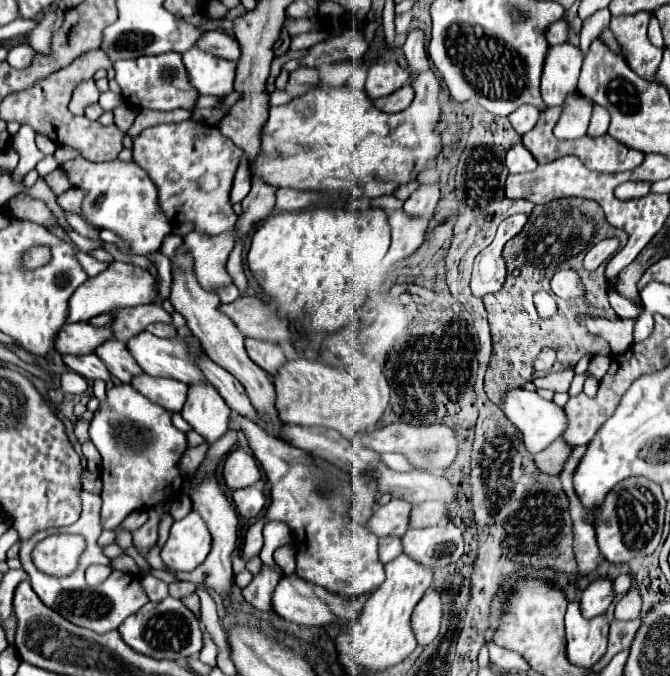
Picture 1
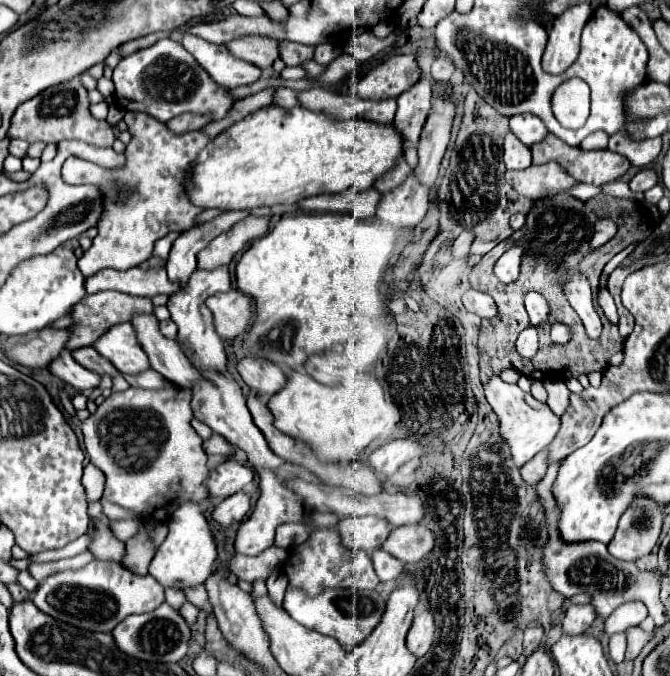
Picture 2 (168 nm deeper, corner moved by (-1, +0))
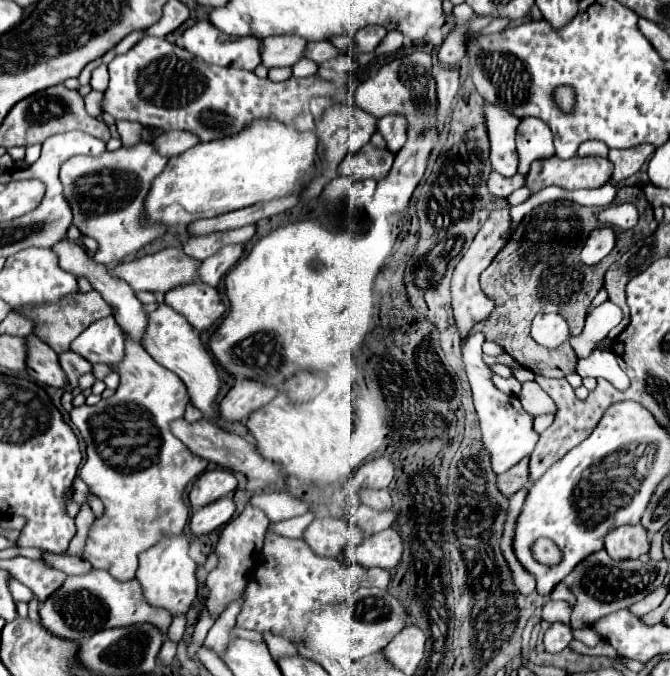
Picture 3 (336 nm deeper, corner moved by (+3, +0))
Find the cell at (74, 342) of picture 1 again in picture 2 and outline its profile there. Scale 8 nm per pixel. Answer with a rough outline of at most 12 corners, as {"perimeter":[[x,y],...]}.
{"perimeter":[[44,328],[10,336],[4,354],[16,364],[44,368],[66,350],[68,330]]}

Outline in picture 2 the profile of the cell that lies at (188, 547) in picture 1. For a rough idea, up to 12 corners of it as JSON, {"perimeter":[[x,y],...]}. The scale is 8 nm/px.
{"perimeter":[[200,504],[168,520],[148,574],[180,590],[202,584],[218,550]]}

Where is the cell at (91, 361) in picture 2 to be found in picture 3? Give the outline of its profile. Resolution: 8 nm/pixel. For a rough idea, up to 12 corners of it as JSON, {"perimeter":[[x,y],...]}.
{"perimeter":[[74,352],[60,354],[60,366],[68,374],[64,390],[74,390],[78,378],[92,372],[92,364]]}

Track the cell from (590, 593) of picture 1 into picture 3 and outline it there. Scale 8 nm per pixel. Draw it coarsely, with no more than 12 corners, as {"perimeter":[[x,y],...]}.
{"perimeter":[[556,622],[544,634],[546,652],[556,654],[572,640],[572,628]]}

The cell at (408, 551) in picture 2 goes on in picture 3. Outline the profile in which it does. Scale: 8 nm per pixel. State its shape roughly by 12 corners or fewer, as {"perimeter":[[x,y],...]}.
{"perimeter":[[394,528],[344,550],[344,560],[364,568],[394,568],[402,538]]}

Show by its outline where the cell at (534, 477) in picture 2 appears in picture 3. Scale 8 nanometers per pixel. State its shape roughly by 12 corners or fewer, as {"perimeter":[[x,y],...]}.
{"perimeter":[[528,458],[496,476],[500,494],[508,498],[528,482]]}

